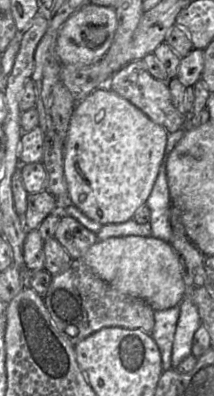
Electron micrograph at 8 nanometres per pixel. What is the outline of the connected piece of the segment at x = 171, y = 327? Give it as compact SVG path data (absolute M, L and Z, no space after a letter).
M179 304L166 310L155 311L154 314L155 324L151 337L159 348L164 371L172 369L171 356L179 315Z

